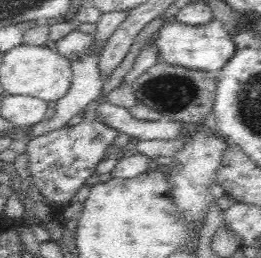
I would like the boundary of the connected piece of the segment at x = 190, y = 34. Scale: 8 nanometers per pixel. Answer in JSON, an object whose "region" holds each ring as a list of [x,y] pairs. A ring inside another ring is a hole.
{"region":[[[215,18],[209,23],[198,26],[177,21],[163,25],[150,41],[155,41],[159,49],[159,61],[188,70],[214,74],[220,72],[236,54],[233,35],[227,31],[222,21]]]}

